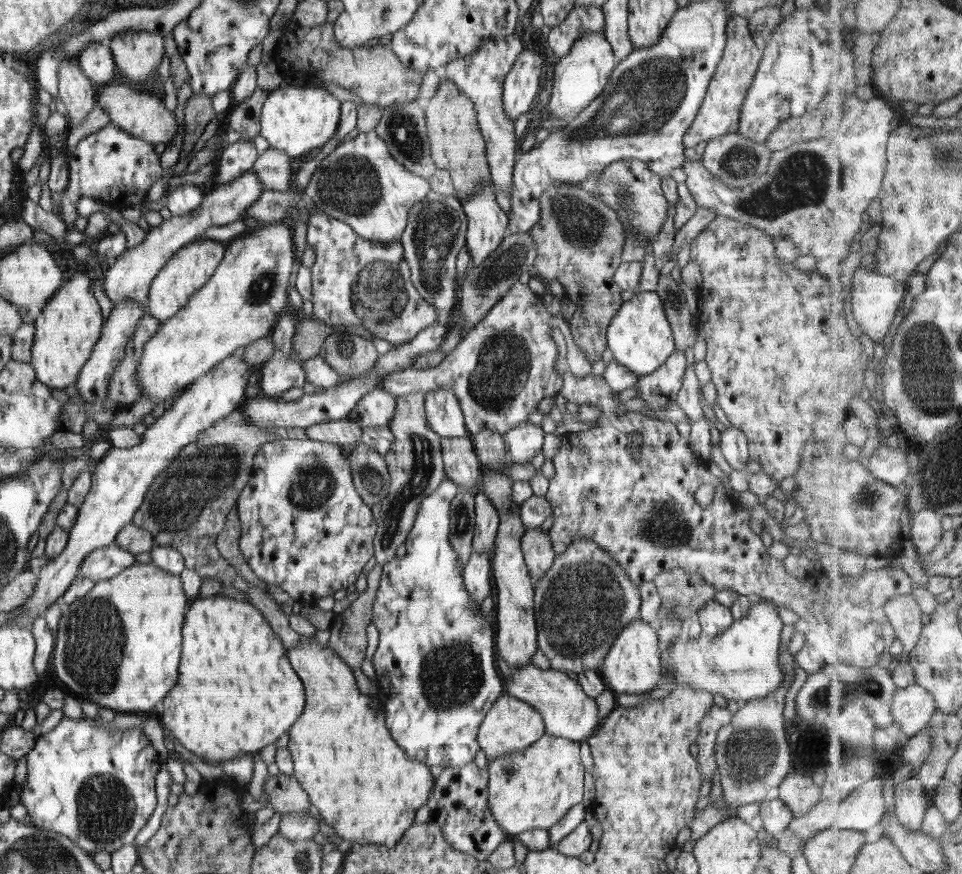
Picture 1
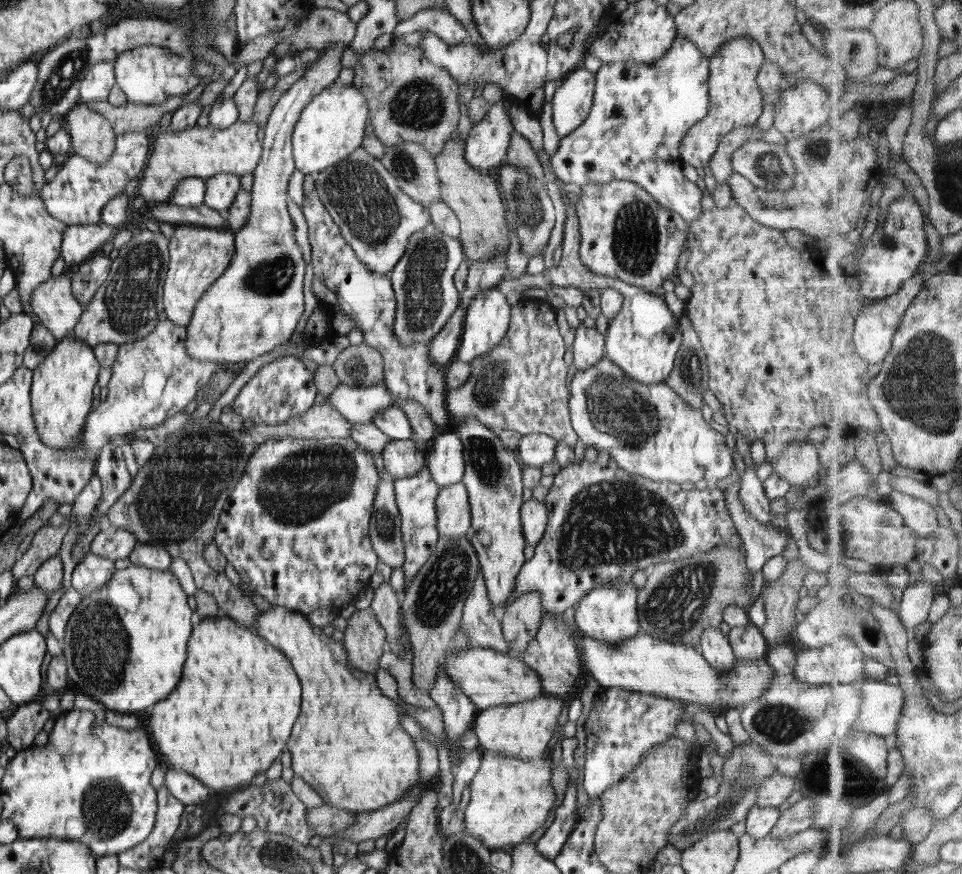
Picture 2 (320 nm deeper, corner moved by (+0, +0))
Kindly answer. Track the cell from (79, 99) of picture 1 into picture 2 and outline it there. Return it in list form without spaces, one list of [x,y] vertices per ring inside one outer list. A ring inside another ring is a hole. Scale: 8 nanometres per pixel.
[[[82,103],[76,104],[72,110],[69,110],[63,117],[66,122],[69,133],[71,134],[72,154],[84,157],[90,163],[102,165],[108,163],[112,154],[114,154],[116,134],[109,120],[97,111],[88,109]]]

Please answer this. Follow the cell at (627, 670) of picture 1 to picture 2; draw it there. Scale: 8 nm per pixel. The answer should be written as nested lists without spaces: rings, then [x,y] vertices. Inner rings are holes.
[[[614,581],[612,584],[599,584],[591,588],[577,604],[576,627],[580,628],[580,632],[586,633],[588,638],[604,642],[608,646],[630,640],[641,631],[637,615],[637,591],[638,588],[632,582],[621,583],[620,581]]]

